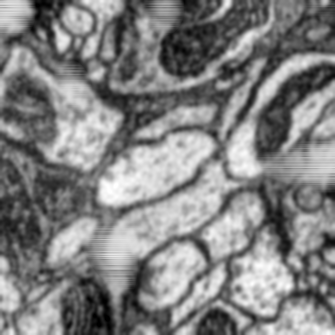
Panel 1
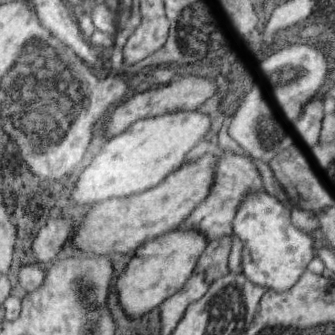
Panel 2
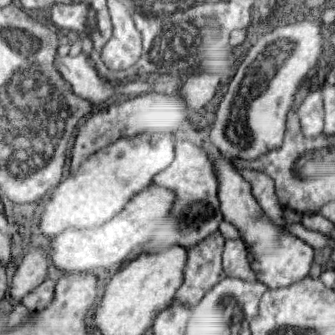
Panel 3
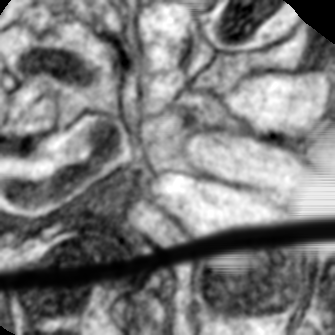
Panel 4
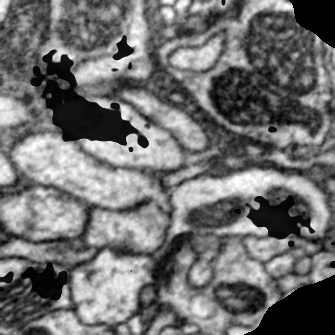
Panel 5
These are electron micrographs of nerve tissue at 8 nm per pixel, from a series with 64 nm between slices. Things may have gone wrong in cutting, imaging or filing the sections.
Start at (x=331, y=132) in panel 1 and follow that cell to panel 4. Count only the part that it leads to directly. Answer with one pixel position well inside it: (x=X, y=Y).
(x=43, y=115)

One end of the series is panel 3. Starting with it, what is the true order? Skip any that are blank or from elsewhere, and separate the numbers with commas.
3, 4, 2, 5, 1

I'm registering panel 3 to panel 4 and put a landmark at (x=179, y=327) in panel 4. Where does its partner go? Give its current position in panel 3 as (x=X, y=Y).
(x=33, y=22)

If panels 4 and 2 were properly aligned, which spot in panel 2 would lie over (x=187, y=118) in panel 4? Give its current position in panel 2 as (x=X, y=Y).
(x=211, y=202)

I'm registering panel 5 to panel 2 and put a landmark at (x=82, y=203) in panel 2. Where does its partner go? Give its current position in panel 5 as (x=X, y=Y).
(x=33, y=111)

